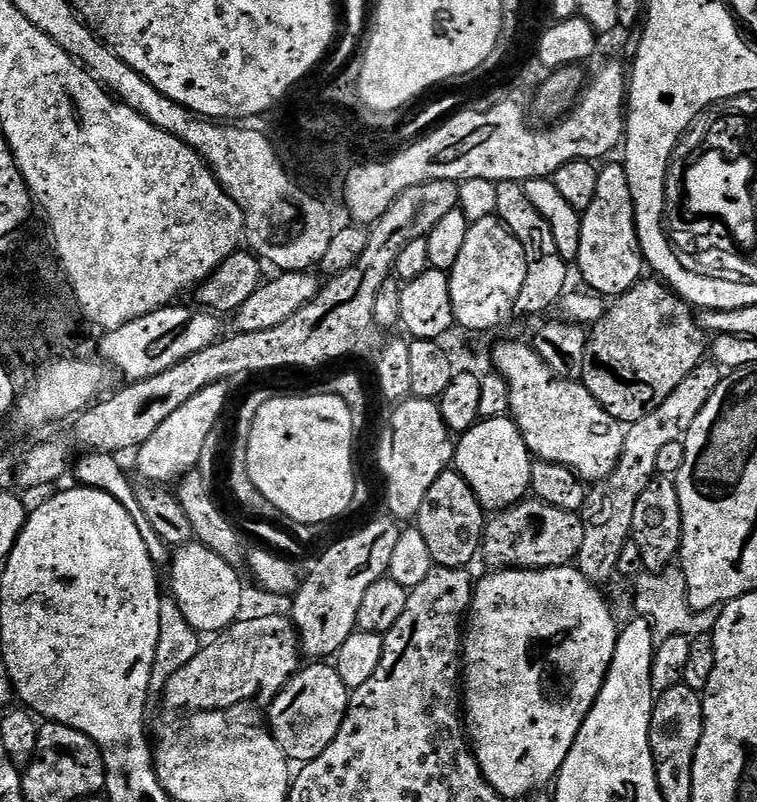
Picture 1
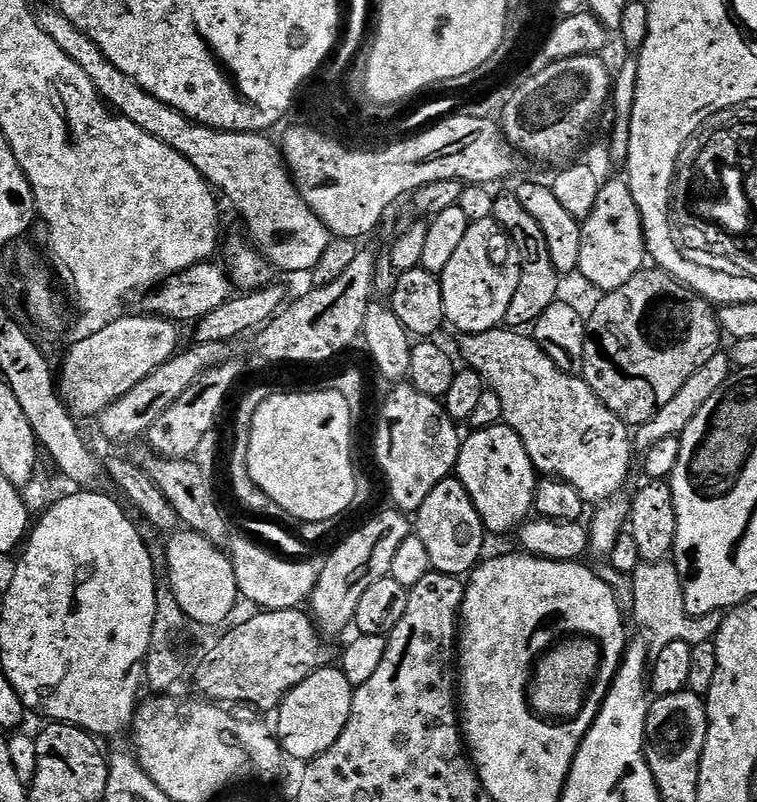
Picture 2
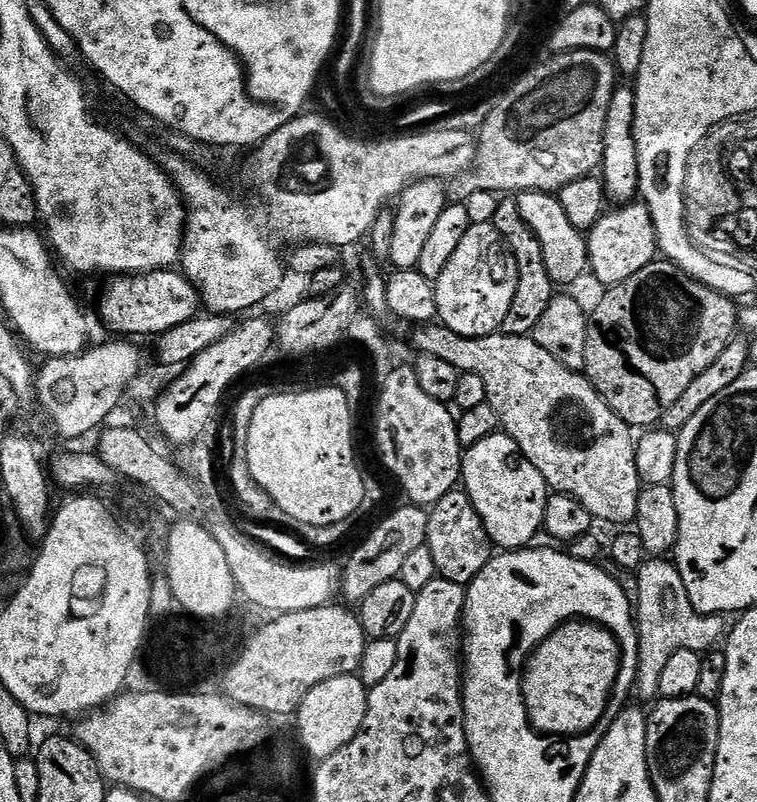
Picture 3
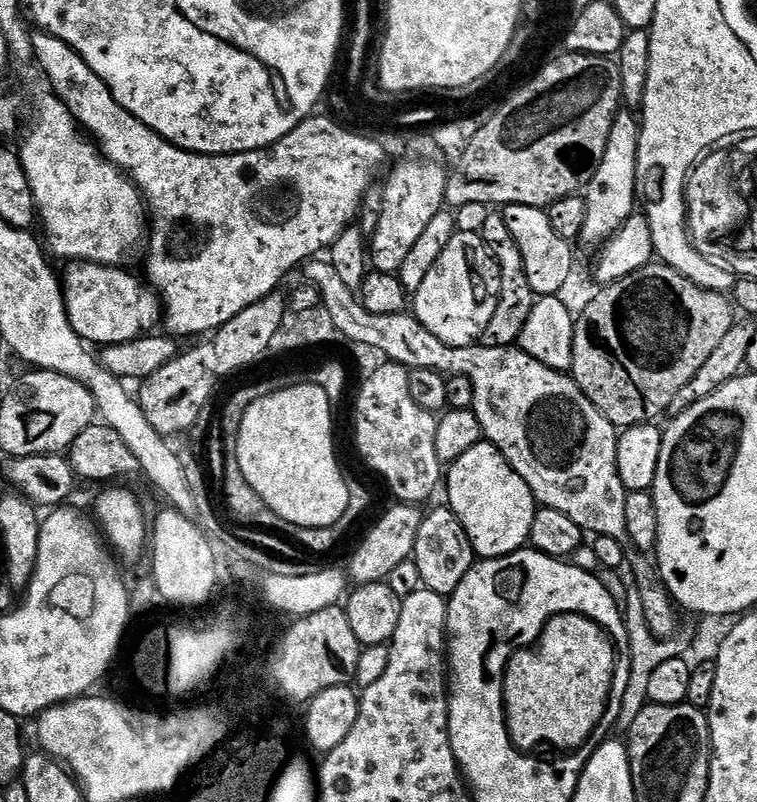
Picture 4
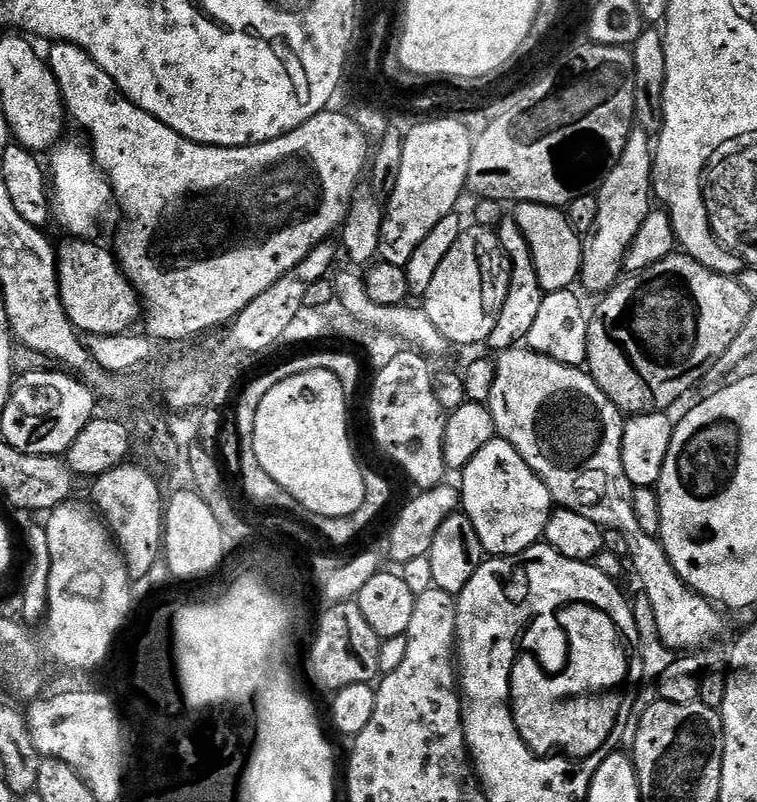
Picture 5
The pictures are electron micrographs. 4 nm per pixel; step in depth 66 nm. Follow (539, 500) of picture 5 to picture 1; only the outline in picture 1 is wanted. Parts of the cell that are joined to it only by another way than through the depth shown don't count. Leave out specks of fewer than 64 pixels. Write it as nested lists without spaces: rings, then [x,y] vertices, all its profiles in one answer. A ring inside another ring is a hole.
[[[508,416],[489,420],[481,418],[473,428],[469,428],[455,441],[455,446],[455,471],[460,472],[462,478],[466,478],[470,490],[474,490],[485,513],[505,512],[529,495],[534,457],[528,451],[527,444],[513,419]]]

